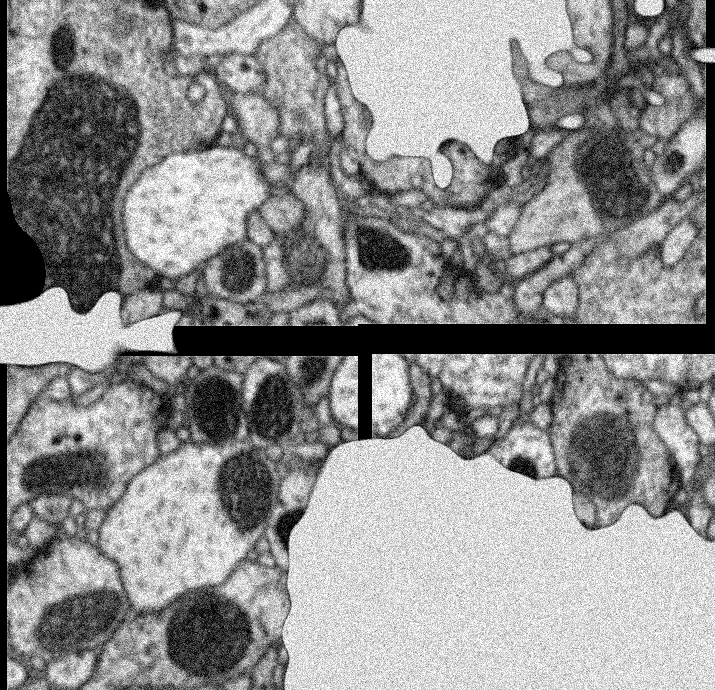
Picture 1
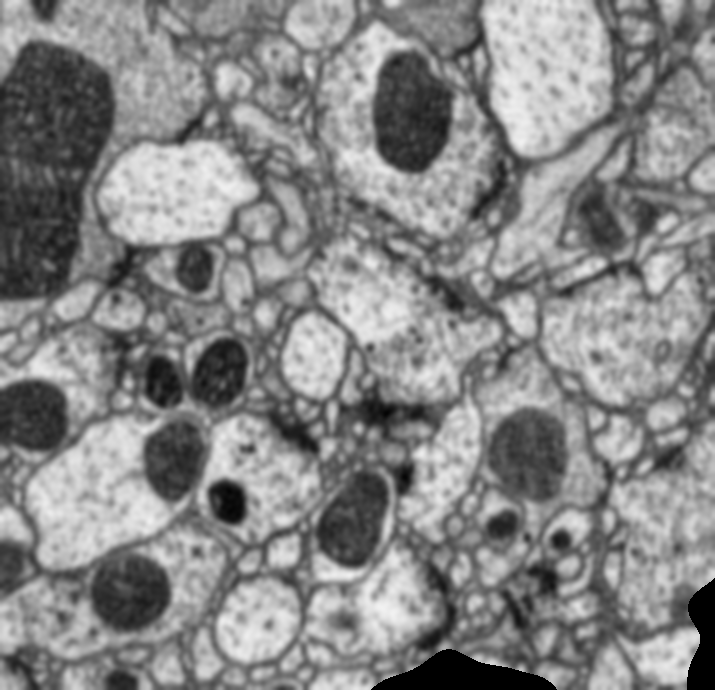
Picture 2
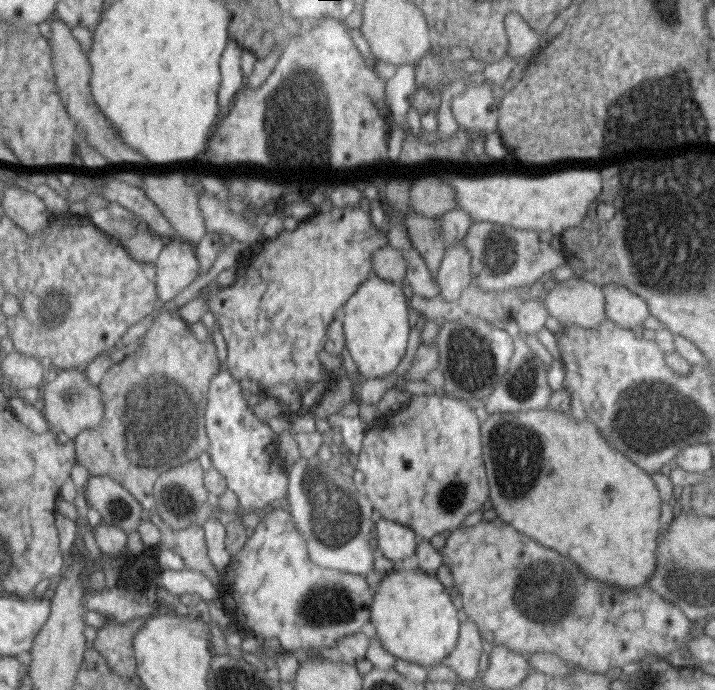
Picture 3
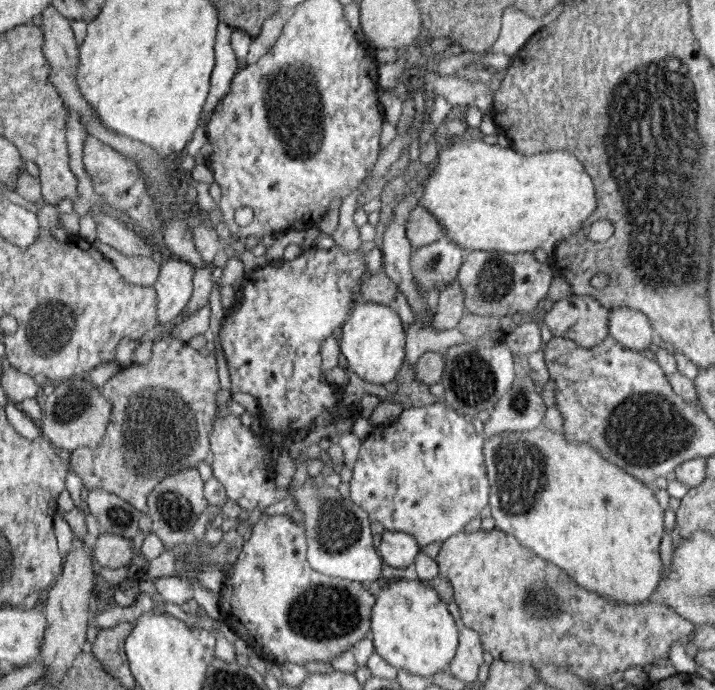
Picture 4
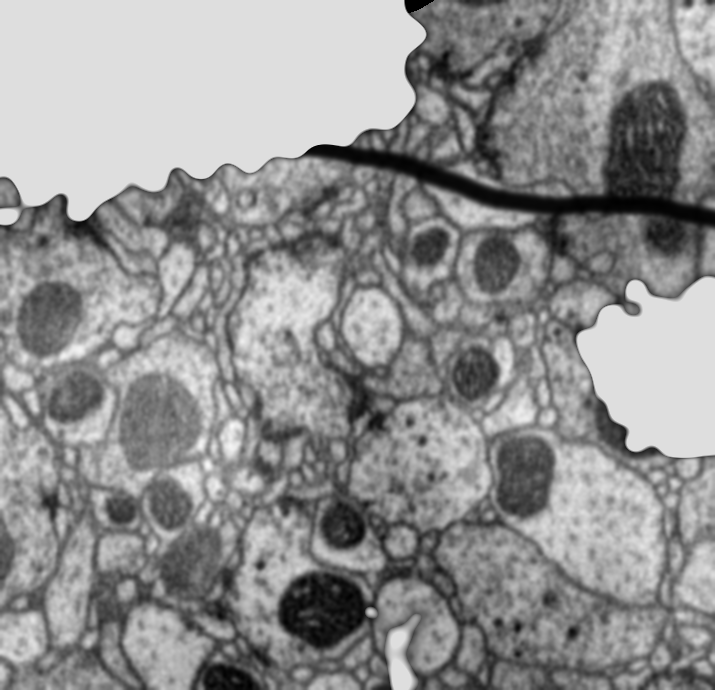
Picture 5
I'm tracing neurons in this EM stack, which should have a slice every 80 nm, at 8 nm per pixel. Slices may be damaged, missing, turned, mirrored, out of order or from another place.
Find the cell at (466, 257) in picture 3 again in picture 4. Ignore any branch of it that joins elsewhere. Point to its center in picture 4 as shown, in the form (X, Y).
(450, 310)

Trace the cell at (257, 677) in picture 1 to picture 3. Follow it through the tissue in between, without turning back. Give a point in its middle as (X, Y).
(506, 670)

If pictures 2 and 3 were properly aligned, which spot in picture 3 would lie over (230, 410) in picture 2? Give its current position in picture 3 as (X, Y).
(459, 397)

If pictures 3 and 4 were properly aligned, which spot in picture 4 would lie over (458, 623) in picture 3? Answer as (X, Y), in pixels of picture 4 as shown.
(458, 629)

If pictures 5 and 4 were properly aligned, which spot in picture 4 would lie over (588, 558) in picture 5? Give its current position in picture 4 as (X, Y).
(586, 566)

